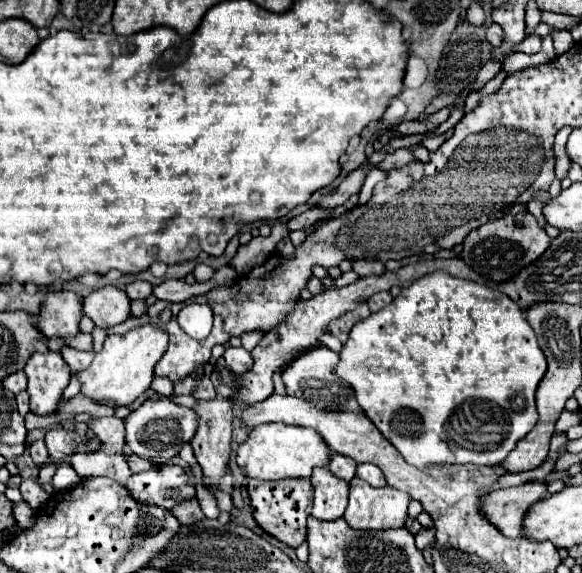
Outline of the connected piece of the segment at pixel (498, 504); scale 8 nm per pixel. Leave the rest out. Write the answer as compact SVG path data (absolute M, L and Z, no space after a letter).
M528 481L518 487L508 487L488 493L482 499L480 509L482 513L486 513L490 523L498 527L506 537L520 537L522 523L530 505L546 499L548 495L550 493L546 489L546 483Z

